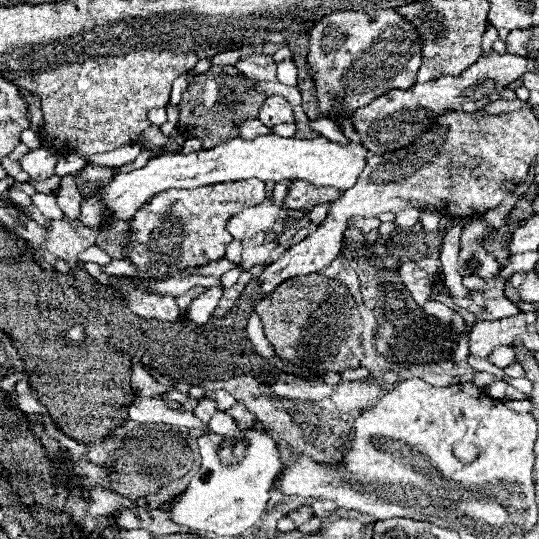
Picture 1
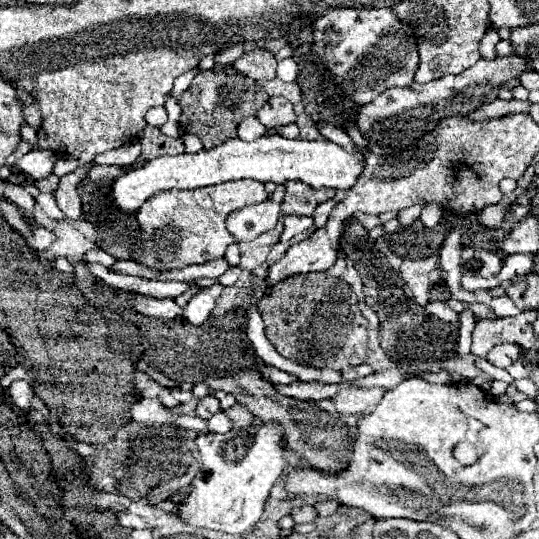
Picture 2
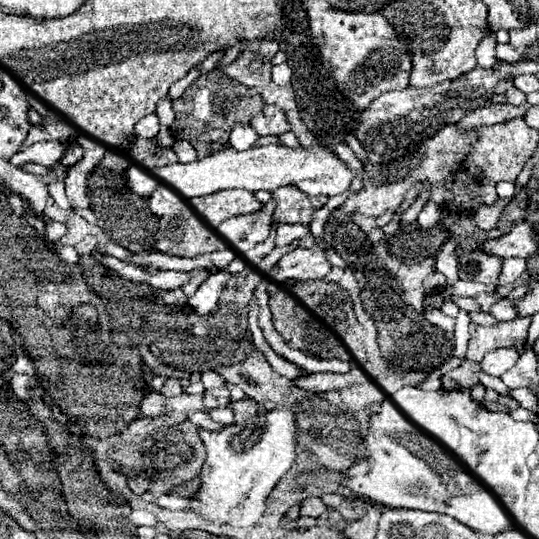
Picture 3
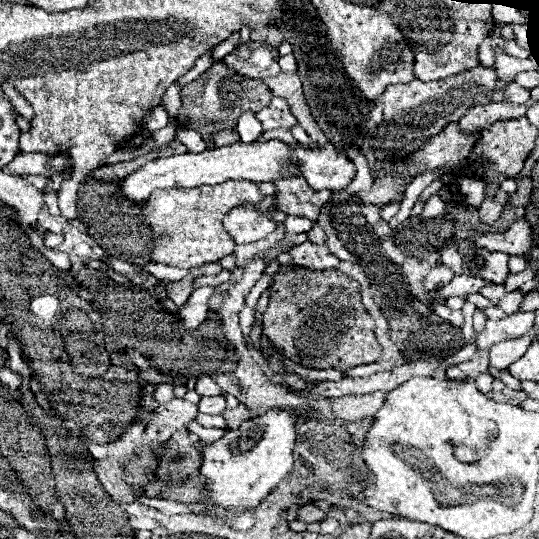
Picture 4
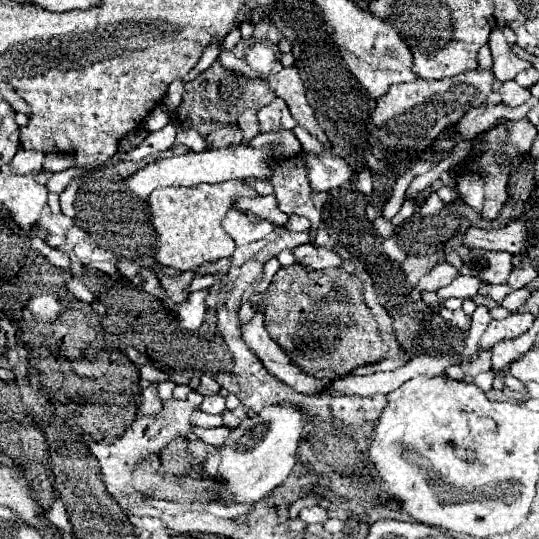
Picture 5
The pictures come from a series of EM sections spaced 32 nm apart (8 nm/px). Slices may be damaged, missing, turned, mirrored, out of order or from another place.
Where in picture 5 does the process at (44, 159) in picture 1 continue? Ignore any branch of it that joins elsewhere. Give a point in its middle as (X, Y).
(27, 161)

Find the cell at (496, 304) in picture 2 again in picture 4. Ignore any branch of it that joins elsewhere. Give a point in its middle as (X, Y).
(511, 303)

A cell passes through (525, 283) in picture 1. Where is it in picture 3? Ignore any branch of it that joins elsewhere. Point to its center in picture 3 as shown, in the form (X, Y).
(536, 301)

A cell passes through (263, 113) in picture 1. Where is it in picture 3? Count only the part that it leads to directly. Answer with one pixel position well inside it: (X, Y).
(271, 122)

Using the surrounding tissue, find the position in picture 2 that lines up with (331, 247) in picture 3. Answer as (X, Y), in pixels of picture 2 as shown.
(336, 241)

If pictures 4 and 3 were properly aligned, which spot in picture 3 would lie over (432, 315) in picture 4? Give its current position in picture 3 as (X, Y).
(426, 322)

